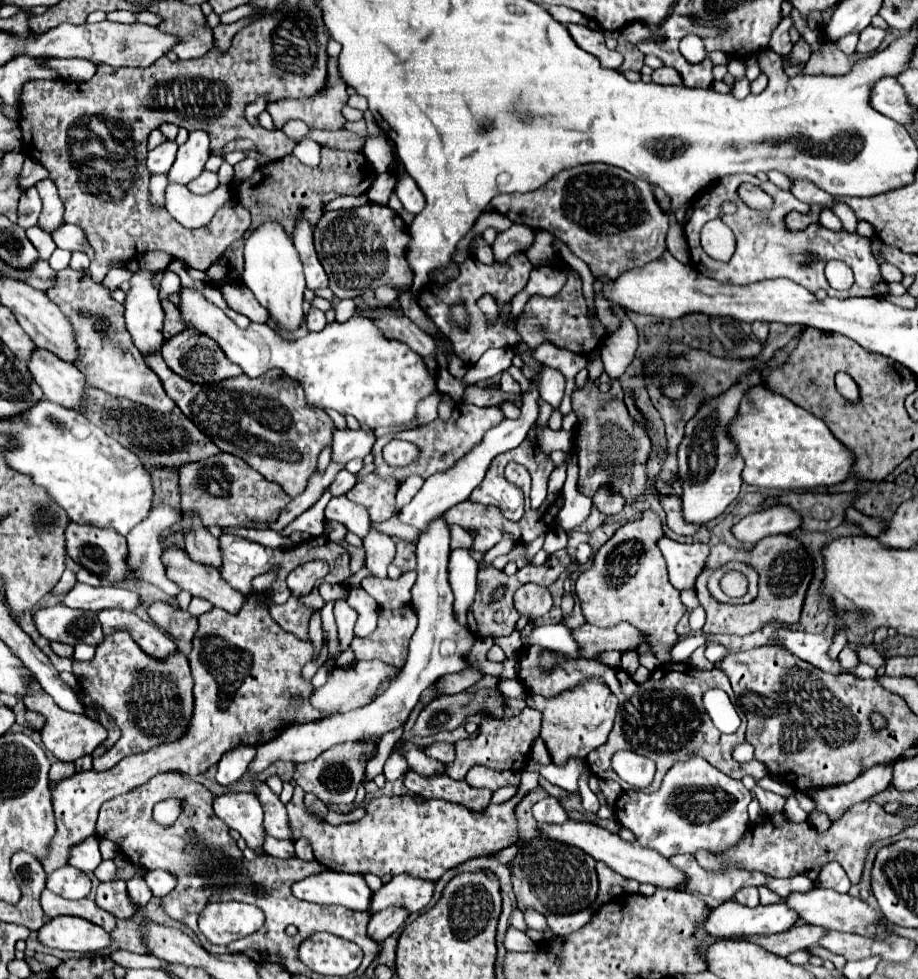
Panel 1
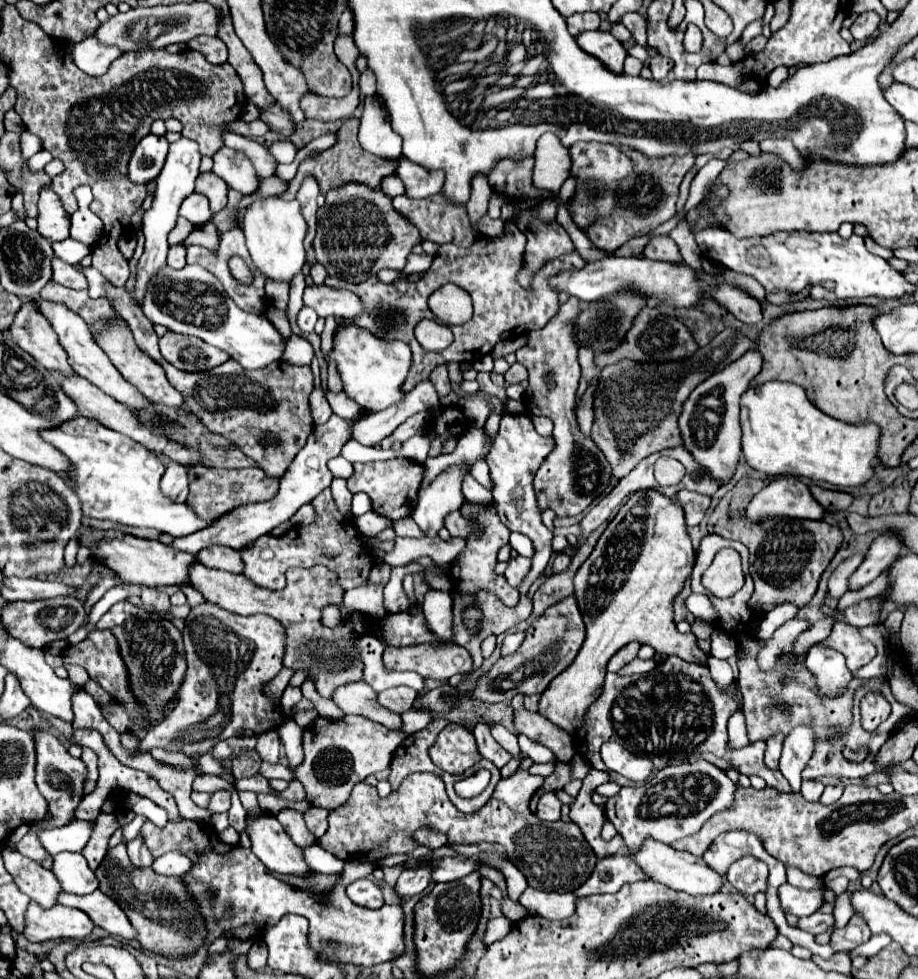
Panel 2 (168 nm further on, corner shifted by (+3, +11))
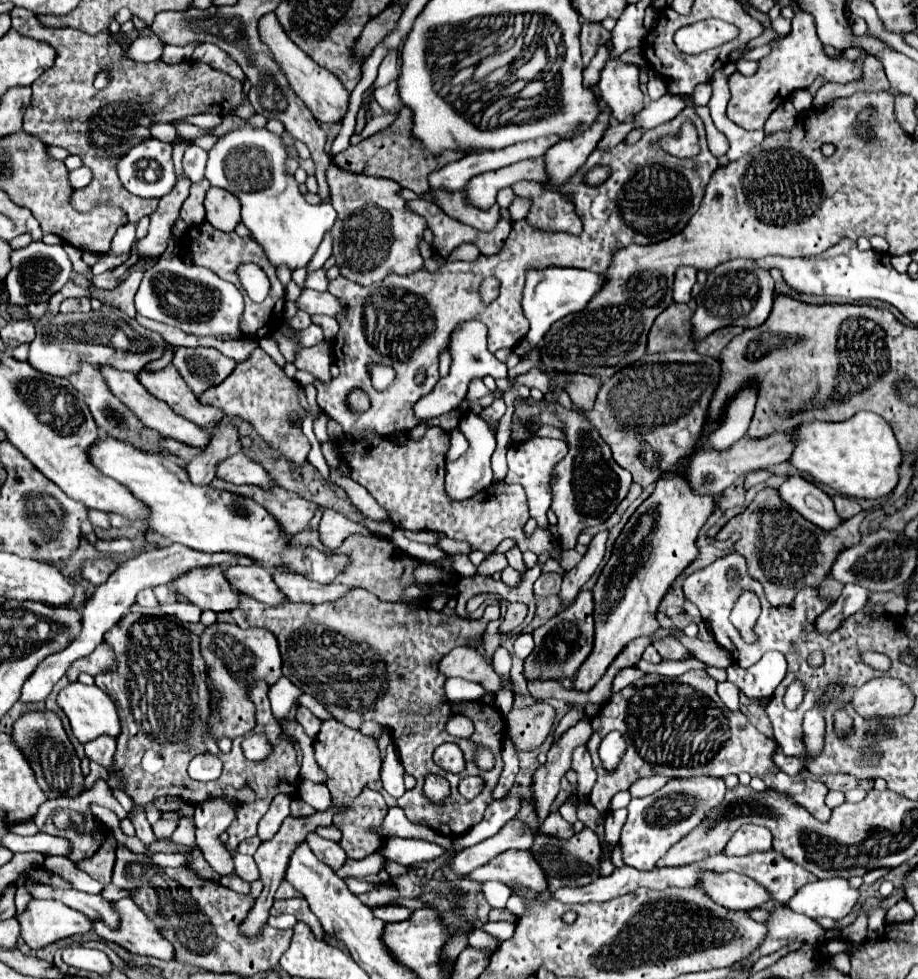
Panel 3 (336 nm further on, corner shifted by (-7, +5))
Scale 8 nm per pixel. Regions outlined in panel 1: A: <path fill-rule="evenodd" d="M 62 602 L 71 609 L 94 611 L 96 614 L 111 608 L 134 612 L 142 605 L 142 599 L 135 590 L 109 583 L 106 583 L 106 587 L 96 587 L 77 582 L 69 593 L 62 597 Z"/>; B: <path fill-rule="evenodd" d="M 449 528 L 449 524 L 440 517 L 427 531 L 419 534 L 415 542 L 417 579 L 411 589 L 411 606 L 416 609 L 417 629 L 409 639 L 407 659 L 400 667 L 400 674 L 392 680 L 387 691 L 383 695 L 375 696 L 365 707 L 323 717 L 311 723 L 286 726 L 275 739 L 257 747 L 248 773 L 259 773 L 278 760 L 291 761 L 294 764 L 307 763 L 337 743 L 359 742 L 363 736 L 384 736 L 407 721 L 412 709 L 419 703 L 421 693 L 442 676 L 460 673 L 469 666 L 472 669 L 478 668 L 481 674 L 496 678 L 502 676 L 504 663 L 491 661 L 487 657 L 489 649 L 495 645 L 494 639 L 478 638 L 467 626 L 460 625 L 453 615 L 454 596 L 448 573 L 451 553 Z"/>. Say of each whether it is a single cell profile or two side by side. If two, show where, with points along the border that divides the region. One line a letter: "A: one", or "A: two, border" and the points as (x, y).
A: one
B: two, border (477, 637), (468, 651), (467, 660), (469, 665)

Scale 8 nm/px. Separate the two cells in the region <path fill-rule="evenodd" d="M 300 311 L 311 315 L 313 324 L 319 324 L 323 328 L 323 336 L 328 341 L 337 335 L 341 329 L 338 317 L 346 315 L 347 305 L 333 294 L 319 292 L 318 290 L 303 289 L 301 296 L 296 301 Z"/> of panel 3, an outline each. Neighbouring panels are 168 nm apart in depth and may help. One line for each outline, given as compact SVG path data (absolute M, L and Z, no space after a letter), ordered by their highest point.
M303 289L296 303L300 311L307 312L311 316L324 314L338 319L347 312L347 305L329 291L319 292L318 290Z
M316 315L311 316L313 324L319 324L323 328L323 336L325 336L325 341L328 341L337 335L338 331L341 329L338 319L327 316L327 315Z

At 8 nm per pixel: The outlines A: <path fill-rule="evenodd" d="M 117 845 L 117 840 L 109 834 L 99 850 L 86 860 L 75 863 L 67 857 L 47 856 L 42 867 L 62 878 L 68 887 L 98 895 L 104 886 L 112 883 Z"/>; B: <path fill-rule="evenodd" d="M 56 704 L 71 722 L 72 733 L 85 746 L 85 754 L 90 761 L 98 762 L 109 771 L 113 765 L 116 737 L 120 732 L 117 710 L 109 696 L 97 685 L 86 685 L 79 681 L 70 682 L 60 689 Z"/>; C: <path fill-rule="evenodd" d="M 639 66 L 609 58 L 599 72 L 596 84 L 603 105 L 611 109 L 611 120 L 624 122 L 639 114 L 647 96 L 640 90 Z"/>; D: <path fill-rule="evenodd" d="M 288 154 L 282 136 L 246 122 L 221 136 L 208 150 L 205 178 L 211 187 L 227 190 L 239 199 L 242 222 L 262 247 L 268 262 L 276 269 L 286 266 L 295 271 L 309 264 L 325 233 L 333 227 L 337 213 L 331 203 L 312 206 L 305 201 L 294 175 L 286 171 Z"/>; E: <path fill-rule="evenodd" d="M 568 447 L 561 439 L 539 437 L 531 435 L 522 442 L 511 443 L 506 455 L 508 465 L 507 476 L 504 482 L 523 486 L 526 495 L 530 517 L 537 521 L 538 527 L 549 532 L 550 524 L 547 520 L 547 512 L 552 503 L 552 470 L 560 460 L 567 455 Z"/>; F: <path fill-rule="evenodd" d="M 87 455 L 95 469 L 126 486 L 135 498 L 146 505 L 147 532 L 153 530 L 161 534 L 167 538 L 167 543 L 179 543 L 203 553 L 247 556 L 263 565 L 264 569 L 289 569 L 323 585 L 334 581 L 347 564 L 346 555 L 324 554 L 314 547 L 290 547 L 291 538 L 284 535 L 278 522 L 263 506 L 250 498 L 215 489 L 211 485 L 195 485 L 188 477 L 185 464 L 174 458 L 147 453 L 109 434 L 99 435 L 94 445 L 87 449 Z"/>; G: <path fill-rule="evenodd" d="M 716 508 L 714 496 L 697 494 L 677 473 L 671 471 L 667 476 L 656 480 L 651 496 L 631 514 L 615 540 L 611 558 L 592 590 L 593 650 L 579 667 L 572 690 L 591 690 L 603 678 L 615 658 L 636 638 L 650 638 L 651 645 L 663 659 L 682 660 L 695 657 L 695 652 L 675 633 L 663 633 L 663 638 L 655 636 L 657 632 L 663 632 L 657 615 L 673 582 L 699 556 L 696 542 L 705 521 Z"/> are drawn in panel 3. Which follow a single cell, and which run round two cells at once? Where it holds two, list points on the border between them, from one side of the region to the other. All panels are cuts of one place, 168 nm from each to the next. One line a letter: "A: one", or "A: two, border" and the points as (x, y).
A: two, border (77, 863), (81, 869), (104, 885)
B: two, border (115, 737), (103, 733), (100, 736), (91, 738), (84, 745)
C: one
D: one
E: one
F: one
G: one

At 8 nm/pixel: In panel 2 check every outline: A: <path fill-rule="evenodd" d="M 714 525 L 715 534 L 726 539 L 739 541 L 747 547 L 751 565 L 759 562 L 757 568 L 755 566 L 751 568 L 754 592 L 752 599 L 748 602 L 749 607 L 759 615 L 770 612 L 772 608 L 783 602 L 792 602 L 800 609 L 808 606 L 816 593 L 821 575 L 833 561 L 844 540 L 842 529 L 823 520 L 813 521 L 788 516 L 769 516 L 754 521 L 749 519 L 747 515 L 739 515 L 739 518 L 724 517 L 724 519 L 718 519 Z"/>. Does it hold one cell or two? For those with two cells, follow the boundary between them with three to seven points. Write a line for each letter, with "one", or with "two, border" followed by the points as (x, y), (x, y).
A: one

